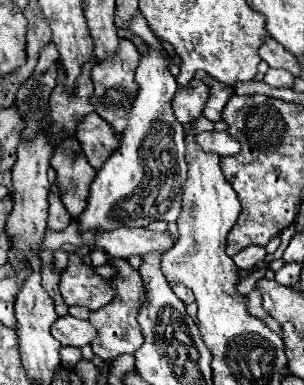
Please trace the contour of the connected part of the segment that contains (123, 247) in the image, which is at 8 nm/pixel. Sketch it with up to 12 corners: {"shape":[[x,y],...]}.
{"shape":[[118,227],[96,231],[94,247],[116,259],[168,251],[170,233]]}

